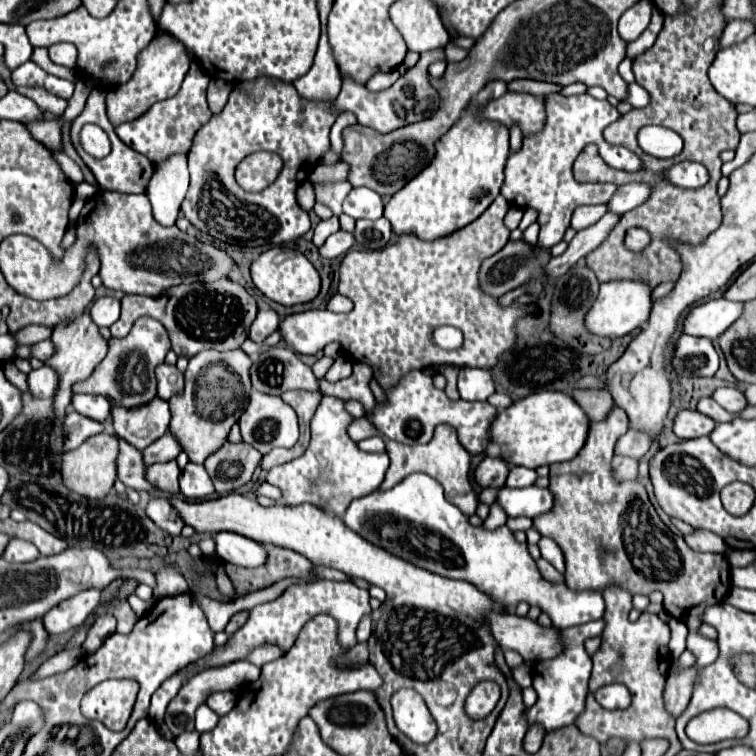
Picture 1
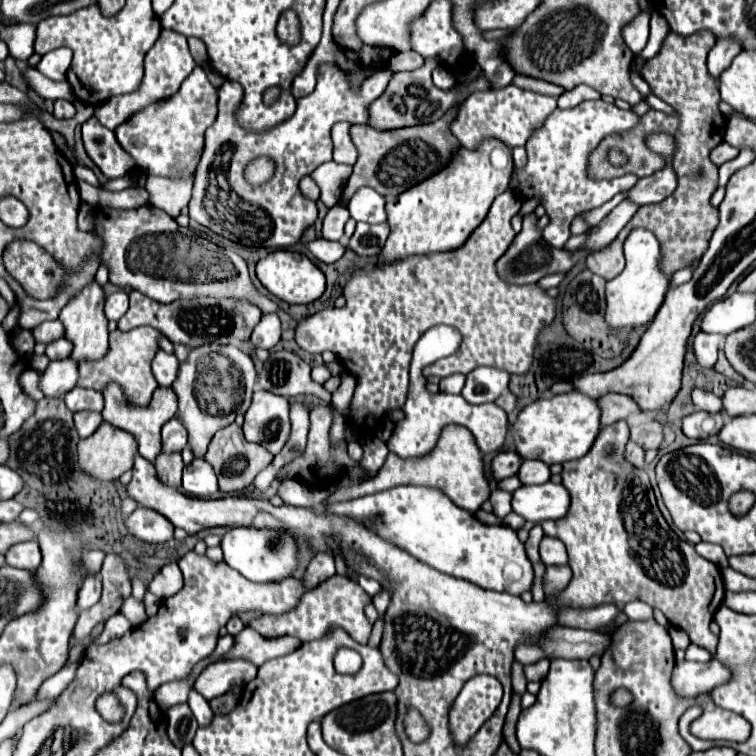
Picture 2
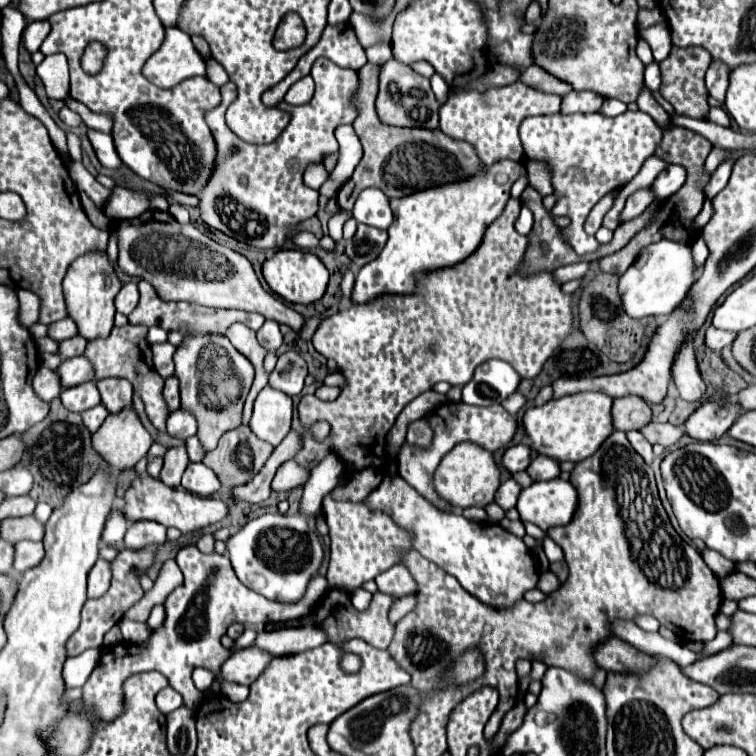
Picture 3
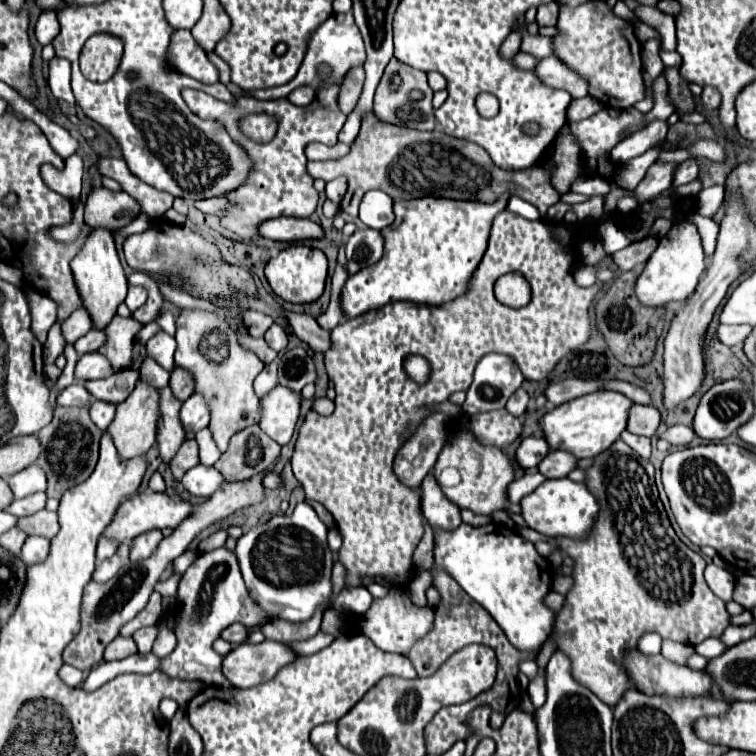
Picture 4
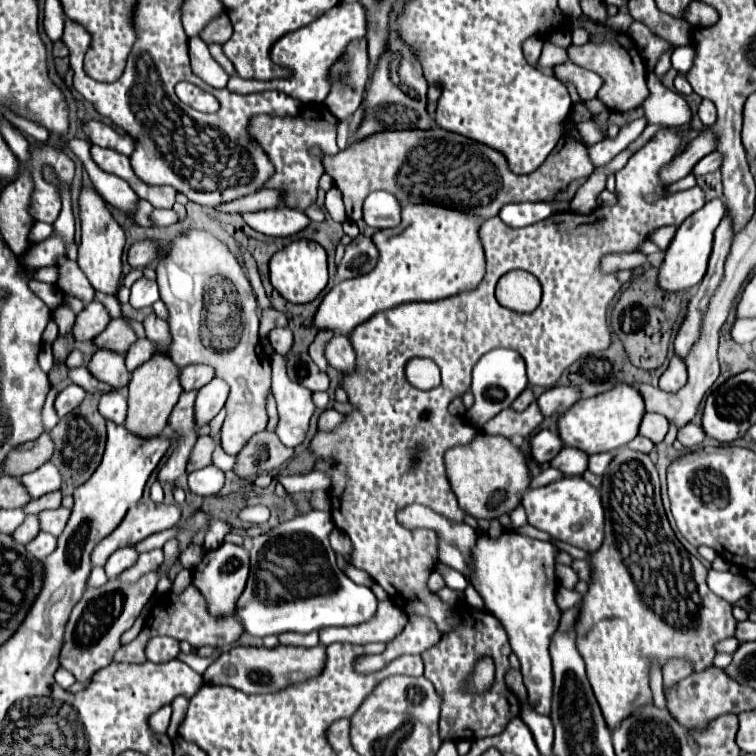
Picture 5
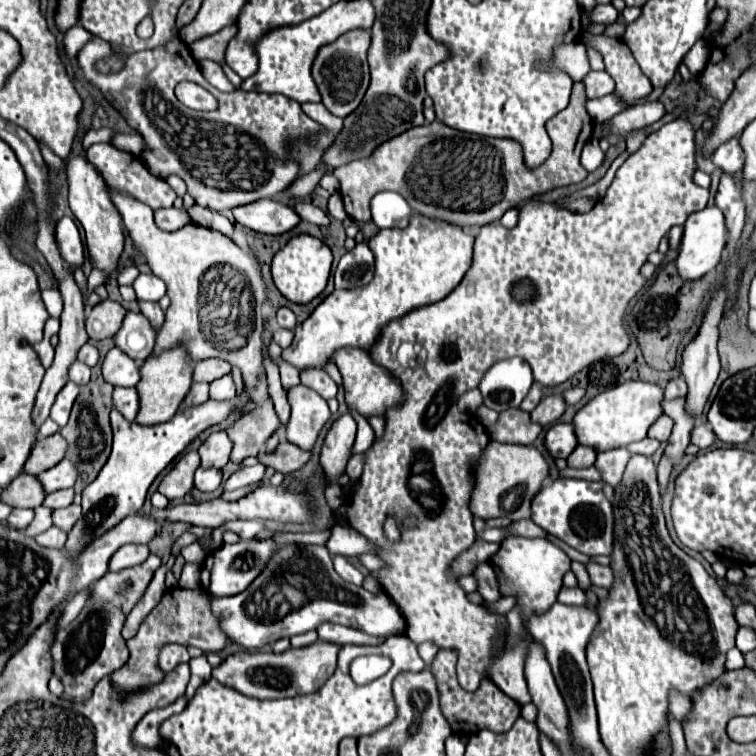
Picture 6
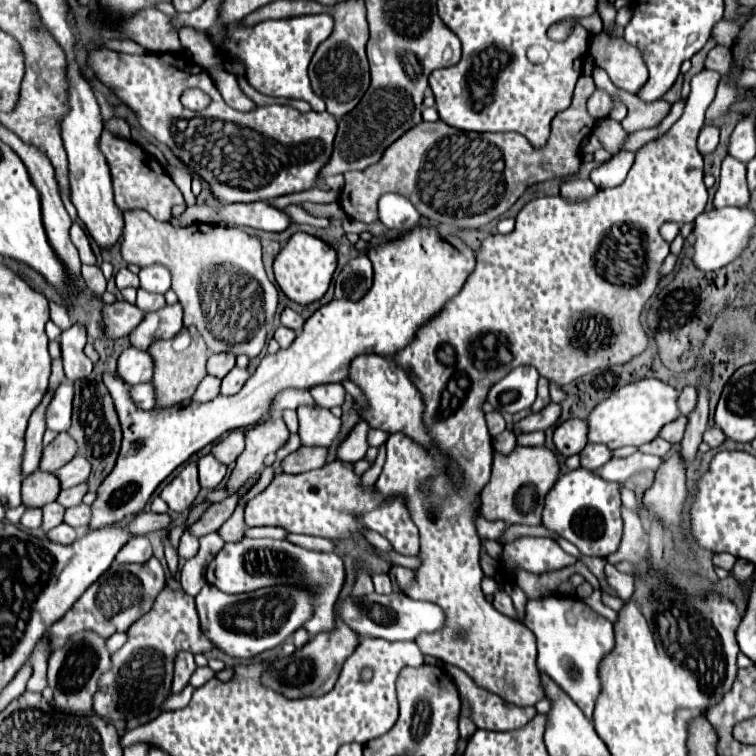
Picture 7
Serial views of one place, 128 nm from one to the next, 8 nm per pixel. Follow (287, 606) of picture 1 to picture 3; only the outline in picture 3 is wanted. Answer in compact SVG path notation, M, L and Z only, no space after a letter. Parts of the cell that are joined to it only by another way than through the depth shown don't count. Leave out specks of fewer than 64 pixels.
M328 590L326 598L320 602L320 606L314 610L314 614L310 616L310 624L318 624L320 628L324 628L324 632L328 632L328 640L334 644L342 644L344 640L350 638L362 638L368 644L386 650L394 638L394 624L388 620L388 612L392 608L392 604L396 602L394 596L386 596L382 592L376 592L370 606L365 611L358 611L352 608L350 604L350 596L346 592L338 592L338 590Z

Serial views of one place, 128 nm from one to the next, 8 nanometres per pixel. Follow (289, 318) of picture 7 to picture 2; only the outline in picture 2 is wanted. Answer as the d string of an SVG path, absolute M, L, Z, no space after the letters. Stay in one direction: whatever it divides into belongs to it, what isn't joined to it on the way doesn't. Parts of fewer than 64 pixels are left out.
M138 290L130 292L130 308L118 322L120 330L132 330L136 326L152 326L162 332L170 342L186 344L196 348L202 344L240 344L240 340L250 338L254 326L260 322L260 308L248 304L246 300L212 300L212 298L192 298L176 300L172 304L160 304Z

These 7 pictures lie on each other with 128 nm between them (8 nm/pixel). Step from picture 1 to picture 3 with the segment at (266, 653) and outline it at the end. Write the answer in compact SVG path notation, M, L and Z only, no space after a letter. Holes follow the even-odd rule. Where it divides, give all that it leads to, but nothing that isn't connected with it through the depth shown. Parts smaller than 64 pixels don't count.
M304 626L304 628L278 628L272 632L258 632L254 646L270 652L272 656L290 656L300 654L320 644L326 644L328 636L320 628ZM164 688L156 696L156 706L162 714L170 714L172 710L182 706L182 696L174 688Z

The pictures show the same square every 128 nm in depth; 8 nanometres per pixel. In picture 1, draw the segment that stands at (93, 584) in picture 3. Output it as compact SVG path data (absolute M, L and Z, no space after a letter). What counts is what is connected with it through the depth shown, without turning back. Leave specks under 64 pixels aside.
M90 588L82 590L76 596L60 602L44 616L44 626L48 634L62 634L80 624L92 614L92 610L100 604L100 590Z

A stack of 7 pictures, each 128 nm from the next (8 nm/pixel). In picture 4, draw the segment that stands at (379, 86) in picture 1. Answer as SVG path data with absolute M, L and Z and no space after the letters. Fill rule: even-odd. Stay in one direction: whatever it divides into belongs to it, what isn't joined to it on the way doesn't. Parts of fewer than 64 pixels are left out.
M334 84L332 88L318 92L316 98L304 108L294 106L286 98L268 100L268 102L260 102L256 98L238 98L236 104L230 106L230 104L224 104L224 102L212 98L210 94L206 94L202 90L192 90L192 88L182 90L182 98L188 104L188 108L202 118L220 120L228 128L230 136L240 146L244 146L244 150L248 152L248 156L254 162L252 178L248 178L248 184L242 184L236 192L226 196L230 200L230 210L222 216L222 224L226 228L236 232L240 238L254 238L254 236L258 236L258 224L268 218L278 218L278 216L308 218L316 210L318 196L316 196L316 188L314 188L314 178L306 170L304 148L308 142L322 142L326 146L336 144L338 132L342 130L342 126L346 122L346 116L338 110L338 102L336 102L338 90L340 90L340 84ZM260 112L274 116L278 122L276 136L264 144L254 142L252 138L246 138L246 134L238 126L238 122L242 118L246 118L250 114L260 114Z

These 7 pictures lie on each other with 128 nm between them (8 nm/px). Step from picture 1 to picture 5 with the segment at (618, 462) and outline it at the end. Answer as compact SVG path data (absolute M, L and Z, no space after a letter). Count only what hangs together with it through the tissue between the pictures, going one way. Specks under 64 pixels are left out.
M636 436L630 444L628 444L628 448L632 448L632 450L638 450L638 452L644 452L644 454L648 454L652 448L654 448L654 444L652 444L652 440L648 440L648 438L642 438L642 436Z

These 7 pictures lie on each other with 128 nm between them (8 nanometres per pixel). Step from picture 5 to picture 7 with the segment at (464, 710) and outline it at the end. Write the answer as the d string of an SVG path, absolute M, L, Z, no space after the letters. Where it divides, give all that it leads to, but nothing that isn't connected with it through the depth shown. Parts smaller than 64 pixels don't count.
M446 666L446 670L448 670L448 676L454 680L460 692L460 698L472 700L472 720L476 720L478 728L482 730L518 730L536 716L536 708L520 708L516 704L506 702L494 692L478 687L460 668Z

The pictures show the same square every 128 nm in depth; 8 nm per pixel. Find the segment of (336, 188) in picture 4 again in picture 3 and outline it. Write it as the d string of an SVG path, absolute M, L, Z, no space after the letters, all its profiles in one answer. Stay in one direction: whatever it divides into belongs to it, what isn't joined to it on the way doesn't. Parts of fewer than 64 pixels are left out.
M352 126L336 128L336 140L340 144L340 158L338 158L338 164L332 170L330 178L338 186L342 186L346 180L350 180L356 164L362 158L362 144L360 144L360 140L358 140L358 136L356 136Z

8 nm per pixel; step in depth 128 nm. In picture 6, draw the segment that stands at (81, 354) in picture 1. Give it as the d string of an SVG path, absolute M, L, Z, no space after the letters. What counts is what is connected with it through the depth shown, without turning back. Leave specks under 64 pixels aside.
M84 152L72 154L68 162L68 200L70 200L70 210L78 218L78 222L84 228L86 234L86 248L88 256L94 268L106 270L108 274L116 268L120 252L124 248L124 230L122 230L122 218L116 206L112 204L108 196L108 186L98 174L98 170L86 160Z

